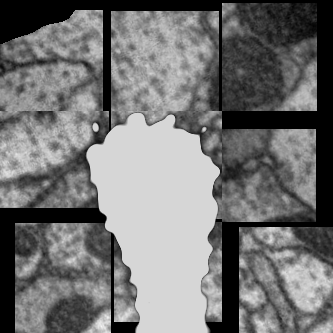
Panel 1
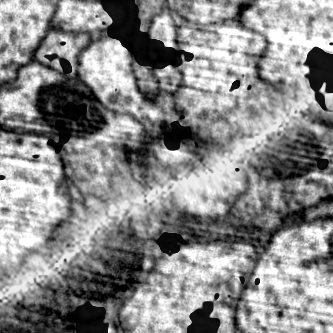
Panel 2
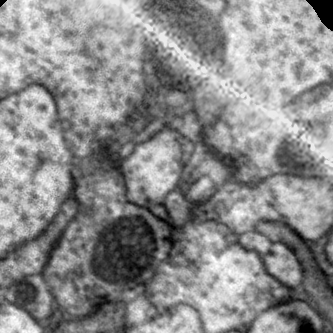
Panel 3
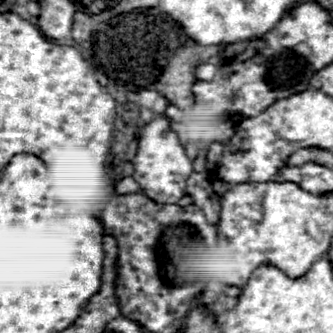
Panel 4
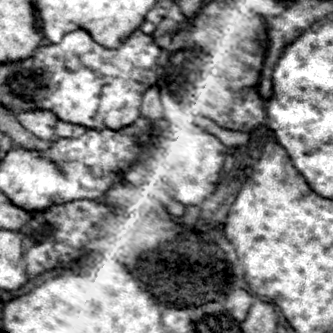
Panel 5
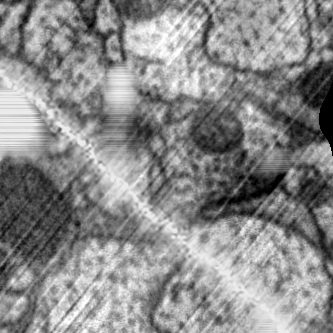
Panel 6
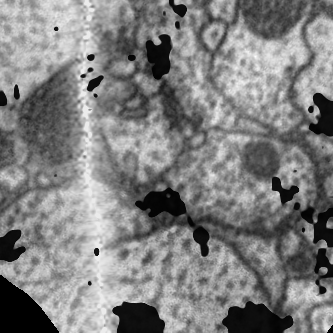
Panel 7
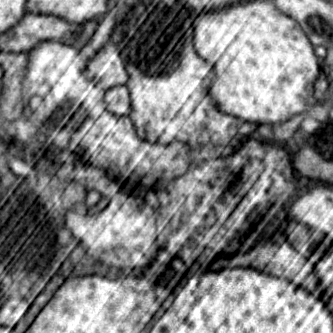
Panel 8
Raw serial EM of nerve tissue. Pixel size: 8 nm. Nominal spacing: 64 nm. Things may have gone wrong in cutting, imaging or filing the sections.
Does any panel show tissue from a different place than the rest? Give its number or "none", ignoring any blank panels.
none

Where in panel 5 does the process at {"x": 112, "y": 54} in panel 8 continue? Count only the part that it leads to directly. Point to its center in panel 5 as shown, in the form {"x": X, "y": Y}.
{"x": 43, "y": 123}

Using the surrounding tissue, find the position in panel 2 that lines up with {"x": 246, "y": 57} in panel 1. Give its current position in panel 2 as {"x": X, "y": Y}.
{"x": 83, "y": 278}

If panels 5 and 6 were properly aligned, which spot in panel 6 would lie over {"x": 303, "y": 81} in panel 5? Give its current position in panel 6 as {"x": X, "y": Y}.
{"x": 237, "y": 243}

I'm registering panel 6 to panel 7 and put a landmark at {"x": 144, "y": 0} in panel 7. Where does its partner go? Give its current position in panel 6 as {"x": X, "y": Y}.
{"x": 33, "y": 59}

